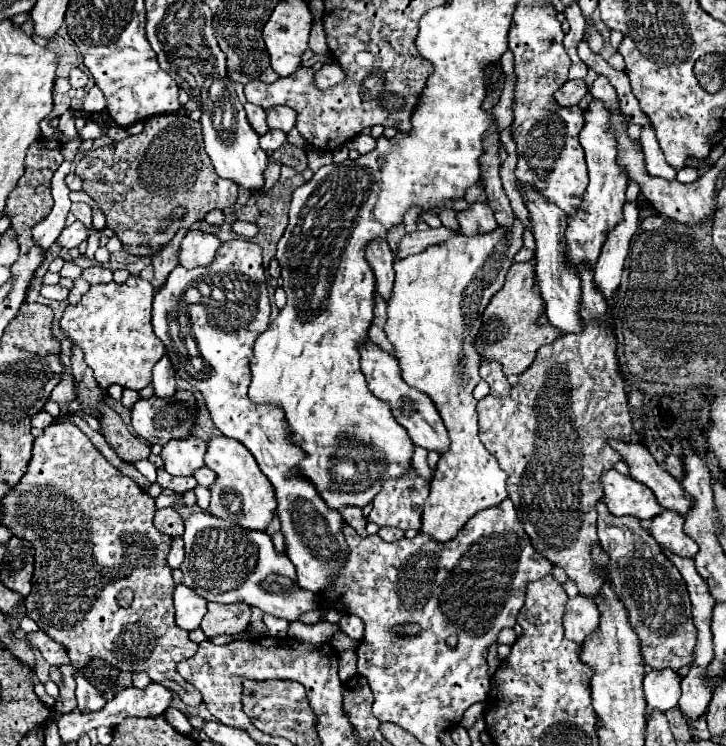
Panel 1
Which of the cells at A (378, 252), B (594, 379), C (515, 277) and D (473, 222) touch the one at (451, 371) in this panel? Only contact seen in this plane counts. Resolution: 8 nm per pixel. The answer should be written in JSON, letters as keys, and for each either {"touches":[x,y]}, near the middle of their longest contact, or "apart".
{"A":{"touches":[393,281]},"B":{"touches":[489,451]},"C":{"touches":[485,309]},"D":{"touches":[476,234]}}

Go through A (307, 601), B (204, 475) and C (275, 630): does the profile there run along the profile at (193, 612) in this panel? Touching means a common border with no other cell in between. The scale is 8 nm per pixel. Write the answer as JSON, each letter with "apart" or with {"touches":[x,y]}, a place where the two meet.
{"A":{"touches":[195,592]},"B":"apart","C":"apart"}

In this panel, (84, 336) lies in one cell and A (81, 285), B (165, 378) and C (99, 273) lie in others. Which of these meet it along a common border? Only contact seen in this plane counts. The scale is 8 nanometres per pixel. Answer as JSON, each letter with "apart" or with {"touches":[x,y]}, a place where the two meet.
{"A":{"touches":[81,297]},"B":{"touches":[153,367]},"C":{"touches":[102,283]}}

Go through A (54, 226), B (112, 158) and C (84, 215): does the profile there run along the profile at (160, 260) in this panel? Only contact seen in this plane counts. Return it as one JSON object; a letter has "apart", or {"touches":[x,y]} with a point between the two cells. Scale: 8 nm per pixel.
{"A":"apart","B":{"touches":[171,239]},"C":"apart"}

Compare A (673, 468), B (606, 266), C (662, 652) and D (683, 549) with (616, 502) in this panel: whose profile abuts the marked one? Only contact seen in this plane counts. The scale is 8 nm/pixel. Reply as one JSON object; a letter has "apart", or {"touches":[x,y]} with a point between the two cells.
{"A":"apart","B":"apart","C":{"touches":[620,516]},"D":{"touches":[654,516]}}

